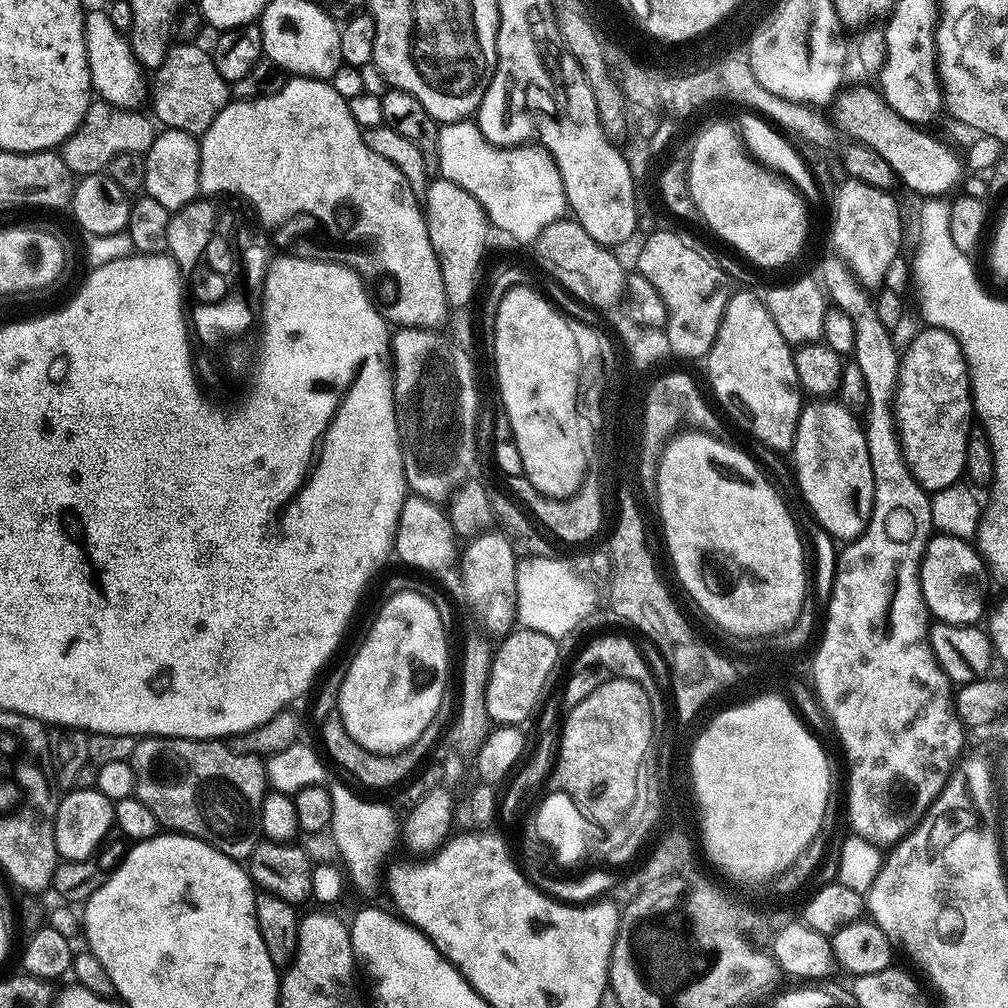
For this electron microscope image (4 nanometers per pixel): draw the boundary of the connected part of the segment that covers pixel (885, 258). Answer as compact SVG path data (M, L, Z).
M845 179L837 187L832 207L832 244L835 255L845 260L857 280L869 290L876 290L884 283L890 262L901 255L900 208L891 191L875 188L861 180Z

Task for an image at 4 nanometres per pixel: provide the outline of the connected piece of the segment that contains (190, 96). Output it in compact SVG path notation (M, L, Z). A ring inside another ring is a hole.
M176 42L169 47L168 53L165 54L165 60L151 77L150 100L151 96L153 112L151 115L164 128L182 130L199 137L208 129L210 122L214 122L214 118L218 118L221 110L230 103L230 84L229 81L222 78L222 74L218 74L218 66L214 66L211 51L207 47L199 48L196 42Z

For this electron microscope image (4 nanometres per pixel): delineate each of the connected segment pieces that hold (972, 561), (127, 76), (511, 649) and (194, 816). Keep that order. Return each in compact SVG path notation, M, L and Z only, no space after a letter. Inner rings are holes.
M941 534L928 541L920 560L920 590L929 613L942 624L971 624L985 615L986 561L969 541ZM972 546L972 548L971 548Z
M85 11L84 37L86 38L86 58L90 66L93 93L103 103L113 104L116 108L135 109L140 99L146 96L146 76L131 52L129 37L116 29L113 17L107 11Z
M517 627L503 637L501 644L495 645L492 653L492 665L490 666L489 680L485 686L486 710L489 711L491 723L496 726L520 726L523 720L528 720L532 716L532 711L536 708L536 703L540 700L540 695L544 692L544 687L548 684L548 679L552 676L552 671L556 668L556 663L560 660L560 648L557 637L547 636L538 630Z
M146 736L137 739L130 763L134 770L134 782L136 783L134 794L142 802L146 802L146 806L150 806L150 811L154 814L154 818L158 818L161 829L167 830L172 834L198 838L202 842L214 846L219 852L226 854L231 860L241 862L247 861L248 855L254 850L254 846L260 843L262 839L260 830L260 807L270 788L266 764L261 757L251 756L250 754L234 754L234 750L230 750L227 743L220 738L214 740L191 740L190 738L178 738L177 736Z

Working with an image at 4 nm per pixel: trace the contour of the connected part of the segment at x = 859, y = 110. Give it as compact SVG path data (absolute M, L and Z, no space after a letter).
M875 87L852 88L841 91L838 96L840 104L840 128L849 132L851 139L857 144L872 148L891 168L893 175L920 198L944 198L948 191L966 172L962 156L952 148L947 148L936 136L928 132L920 132L919 127L903 120Z

